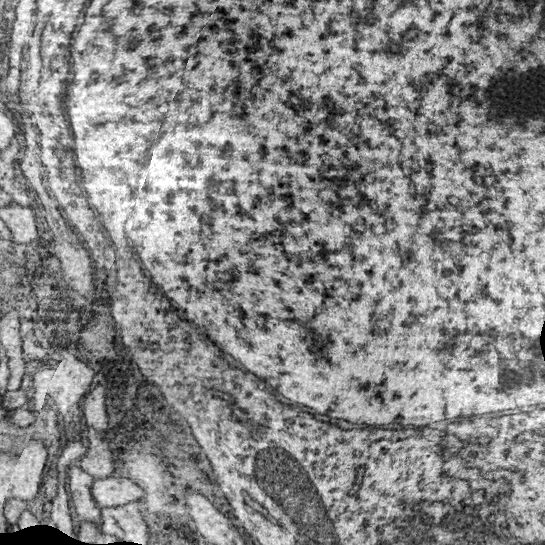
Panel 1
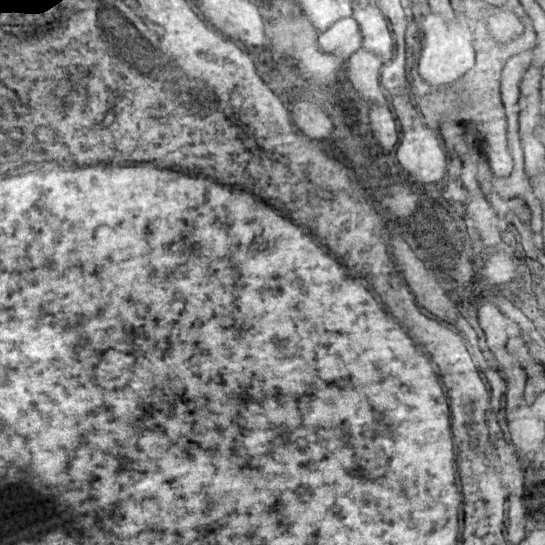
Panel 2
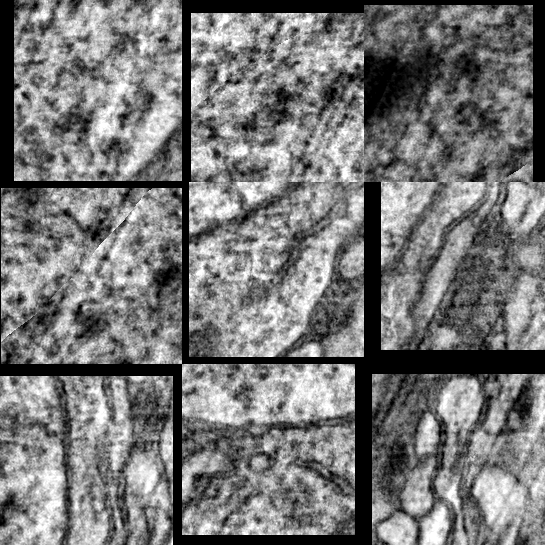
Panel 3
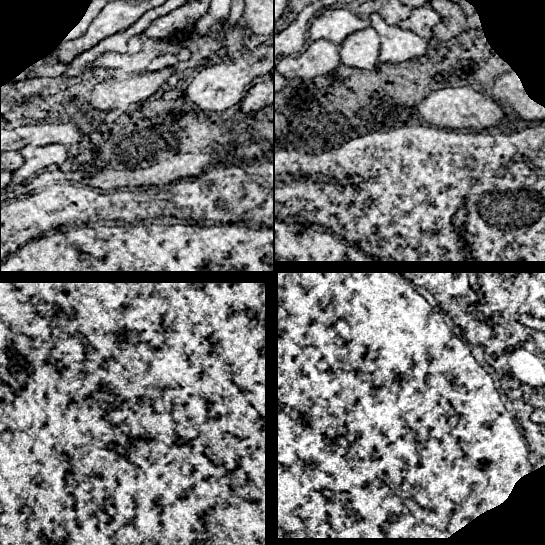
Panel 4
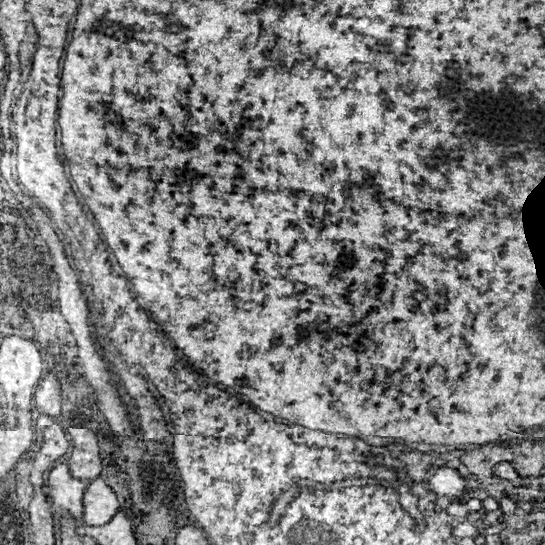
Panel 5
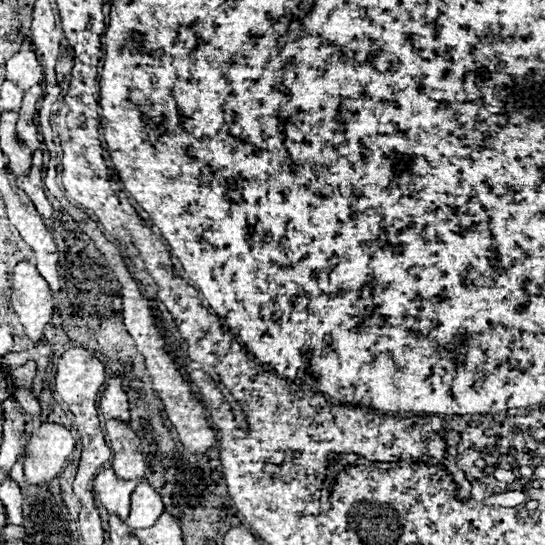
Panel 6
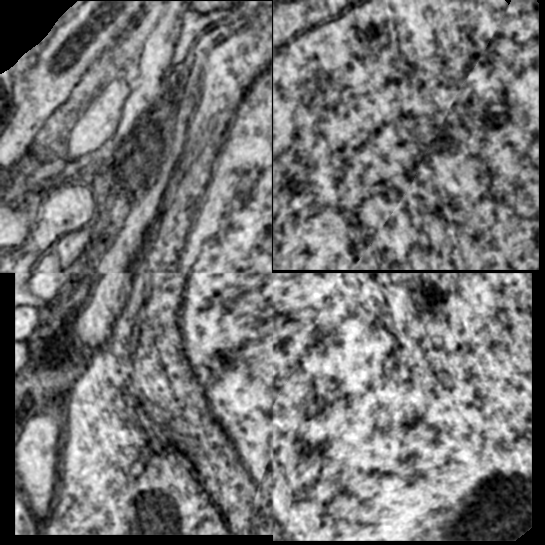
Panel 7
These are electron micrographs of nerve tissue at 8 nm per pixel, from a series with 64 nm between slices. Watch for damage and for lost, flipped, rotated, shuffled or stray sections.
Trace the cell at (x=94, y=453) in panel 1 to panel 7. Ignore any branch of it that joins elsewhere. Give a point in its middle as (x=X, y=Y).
(x=49, y=279)

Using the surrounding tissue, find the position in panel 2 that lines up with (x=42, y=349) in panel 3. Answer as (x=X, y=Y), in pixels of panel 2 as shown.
(x=230, y=422)

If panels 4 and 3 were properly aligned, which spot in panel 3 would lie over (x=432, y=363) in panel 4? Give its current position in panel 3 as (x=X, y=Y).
(x=273, y=385)

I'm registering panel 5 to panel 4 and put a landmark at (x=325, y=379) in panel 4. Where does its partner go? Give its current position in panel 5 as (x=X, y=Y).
(x=327, y=303)

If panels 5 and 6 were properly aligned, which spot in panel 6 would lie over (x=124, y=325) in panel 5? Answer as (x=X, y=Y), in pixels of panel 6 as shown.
(x=192, y=334)

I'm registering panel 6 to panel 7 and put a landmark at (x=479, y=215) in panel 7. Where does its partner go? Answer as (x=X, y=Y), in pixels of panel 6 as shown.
(x=368, y=82)

